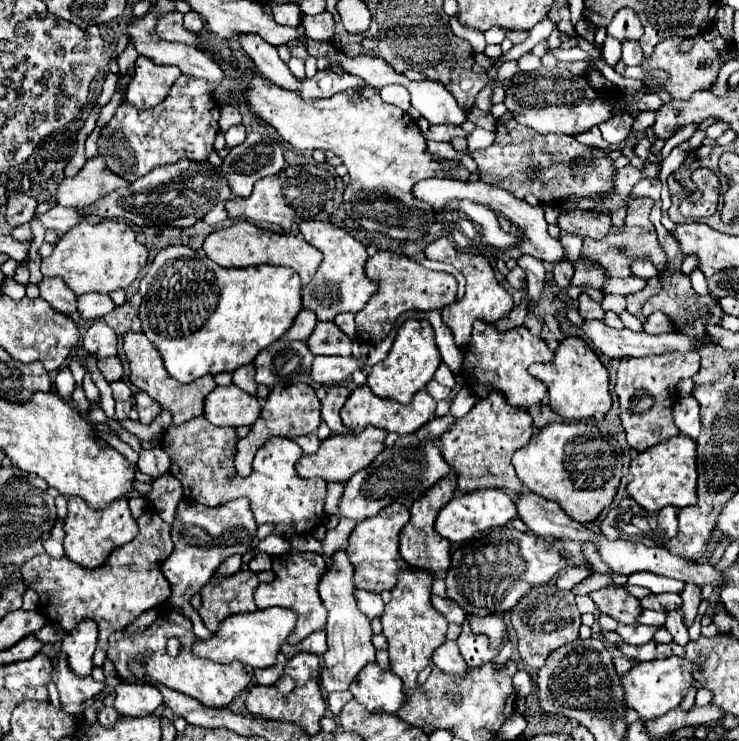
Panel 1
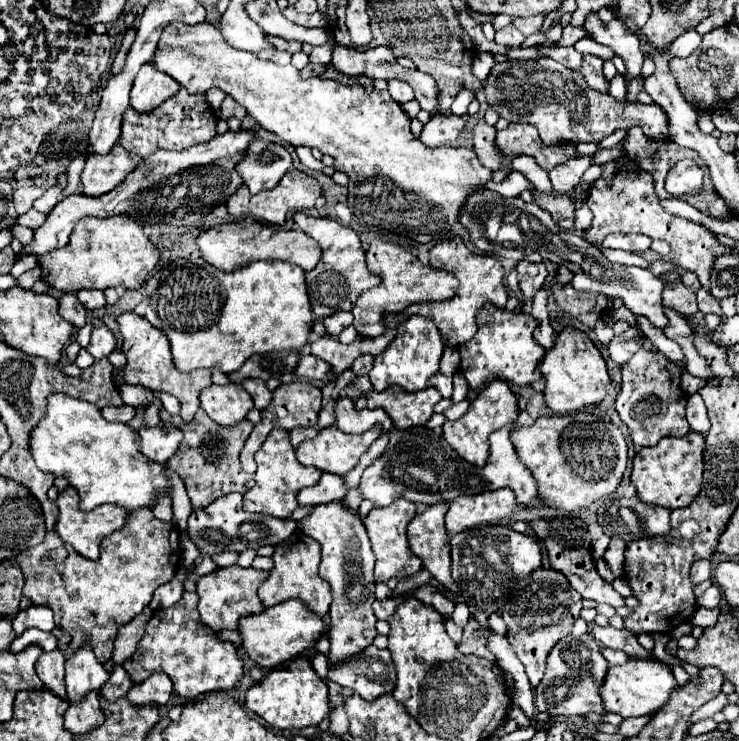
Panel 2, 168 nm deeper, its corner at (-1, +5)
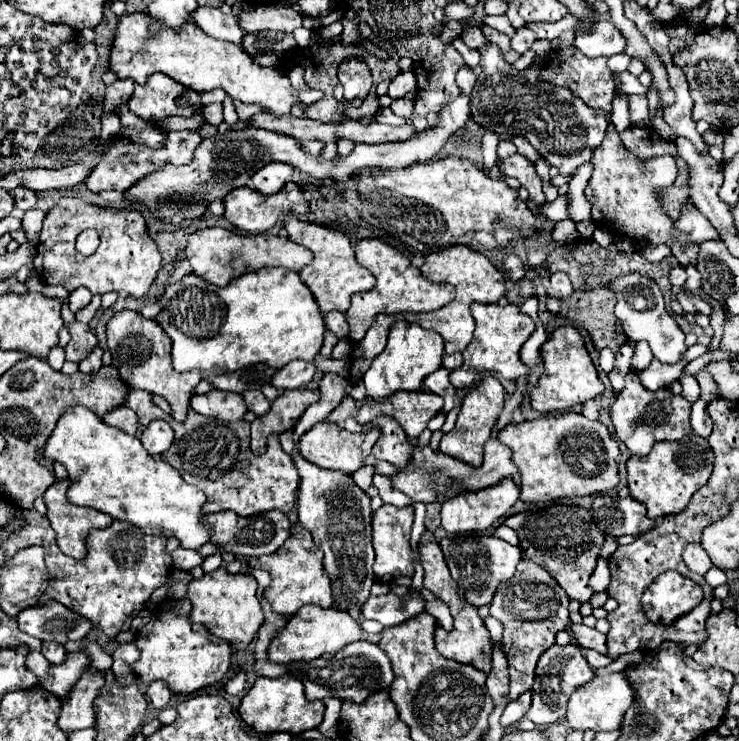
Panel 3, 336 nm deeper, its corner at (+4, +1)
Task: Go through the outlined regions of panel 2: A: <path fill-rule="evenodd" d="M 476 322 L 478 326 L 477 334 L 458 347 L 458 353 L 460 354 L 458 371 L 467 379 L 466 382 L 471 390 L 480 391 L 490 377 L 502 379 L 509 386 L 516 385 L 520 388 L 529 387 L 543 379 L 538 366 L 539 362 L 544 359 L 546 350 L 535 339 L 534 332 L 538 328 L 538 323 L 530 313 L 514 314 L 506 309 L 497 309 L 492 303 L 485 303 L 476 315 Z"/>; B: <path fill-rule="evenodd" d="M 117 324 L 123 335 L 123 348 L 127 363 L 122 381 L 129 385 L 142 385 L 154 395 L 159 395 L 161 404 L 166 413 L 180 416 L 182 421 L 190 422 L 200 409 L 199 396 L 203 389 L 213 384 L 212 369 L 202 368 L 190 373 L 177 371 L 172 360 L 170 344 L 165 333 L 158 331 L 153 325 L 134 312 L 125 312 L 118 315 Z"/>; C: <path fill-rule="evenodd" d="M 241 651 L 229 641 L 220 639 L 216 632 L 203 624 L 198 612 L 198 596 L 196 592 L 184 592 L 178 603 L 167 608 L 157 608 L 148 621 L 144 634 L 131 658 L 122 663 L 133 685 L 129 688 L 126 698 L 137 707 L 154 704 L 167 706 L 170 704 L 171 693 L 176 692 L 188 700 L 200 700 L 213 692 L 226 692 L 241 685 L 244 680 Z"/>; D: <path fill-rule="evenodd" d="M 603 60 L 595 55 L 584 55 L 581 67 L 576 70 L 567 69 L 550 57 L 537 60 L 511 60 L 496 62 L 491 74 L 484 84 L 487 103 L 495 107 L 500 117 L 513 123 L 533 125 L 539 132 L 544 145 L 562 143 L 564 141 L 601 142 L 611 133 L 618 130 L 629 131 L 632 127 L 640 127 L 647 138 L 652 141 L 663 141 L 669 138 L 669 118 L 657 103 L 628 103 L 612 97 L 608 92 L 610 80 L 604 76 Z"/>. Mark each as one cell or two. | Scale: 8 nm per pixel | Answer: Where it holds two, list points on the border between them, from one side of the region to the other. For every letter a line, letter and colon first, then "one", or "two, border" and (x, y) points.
A: one
B: two, border (158, 394), (162, 391), (172, 394), (179, 402), (179, 414)
C: two, border (134, 684), (140, 682), (153, 672), (160, 671), (170, 679), (174, 691)
D: two, border (576, 69), (591, 88), (601, 92), (608, 92)

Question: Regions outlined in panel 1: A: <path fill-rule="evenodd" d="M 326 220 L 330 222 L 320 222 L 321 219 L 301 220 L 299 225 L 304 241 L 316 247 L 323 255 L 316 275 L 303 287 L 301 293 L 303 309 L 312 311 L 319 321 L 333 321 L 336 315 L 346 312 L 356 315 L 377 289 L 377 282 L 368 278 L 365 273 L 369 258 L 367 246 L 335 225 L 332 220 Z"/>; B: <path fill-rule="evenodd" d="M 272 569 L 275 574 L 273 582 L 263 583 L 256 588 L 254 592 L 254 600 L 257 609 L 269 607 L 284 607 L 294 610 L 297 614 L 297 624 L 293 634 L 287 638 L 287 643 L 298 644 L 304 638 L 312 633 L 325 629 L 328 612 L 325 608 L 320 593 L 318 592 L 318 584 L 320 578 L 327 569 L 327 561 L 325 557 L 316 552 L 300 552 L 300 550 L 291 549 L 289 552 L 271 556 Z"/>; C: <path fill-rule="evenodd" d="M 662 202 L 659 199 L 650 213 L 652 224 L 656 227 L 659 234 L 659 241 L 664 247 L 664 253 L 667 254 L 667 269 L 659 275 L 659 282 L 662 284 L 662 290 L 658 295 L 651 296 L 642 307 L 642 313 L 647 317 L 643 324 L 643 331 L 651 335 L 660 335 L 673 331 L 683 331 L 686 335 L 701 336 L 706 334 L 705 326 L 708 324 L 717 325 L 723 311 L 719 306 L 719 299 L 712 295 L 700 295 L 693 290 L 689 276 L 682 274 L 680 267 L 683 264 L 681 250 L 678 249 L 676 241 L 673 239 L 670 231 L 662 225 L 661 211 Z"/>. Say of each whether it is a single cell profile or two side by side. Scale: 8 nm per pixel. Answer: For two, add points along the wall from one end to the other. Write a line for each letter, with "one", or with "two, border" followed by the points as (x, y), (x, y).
A: one
B: one
C: two, border (646, 316), (653, 311), (661, 311), (673, 323), (676, 330)

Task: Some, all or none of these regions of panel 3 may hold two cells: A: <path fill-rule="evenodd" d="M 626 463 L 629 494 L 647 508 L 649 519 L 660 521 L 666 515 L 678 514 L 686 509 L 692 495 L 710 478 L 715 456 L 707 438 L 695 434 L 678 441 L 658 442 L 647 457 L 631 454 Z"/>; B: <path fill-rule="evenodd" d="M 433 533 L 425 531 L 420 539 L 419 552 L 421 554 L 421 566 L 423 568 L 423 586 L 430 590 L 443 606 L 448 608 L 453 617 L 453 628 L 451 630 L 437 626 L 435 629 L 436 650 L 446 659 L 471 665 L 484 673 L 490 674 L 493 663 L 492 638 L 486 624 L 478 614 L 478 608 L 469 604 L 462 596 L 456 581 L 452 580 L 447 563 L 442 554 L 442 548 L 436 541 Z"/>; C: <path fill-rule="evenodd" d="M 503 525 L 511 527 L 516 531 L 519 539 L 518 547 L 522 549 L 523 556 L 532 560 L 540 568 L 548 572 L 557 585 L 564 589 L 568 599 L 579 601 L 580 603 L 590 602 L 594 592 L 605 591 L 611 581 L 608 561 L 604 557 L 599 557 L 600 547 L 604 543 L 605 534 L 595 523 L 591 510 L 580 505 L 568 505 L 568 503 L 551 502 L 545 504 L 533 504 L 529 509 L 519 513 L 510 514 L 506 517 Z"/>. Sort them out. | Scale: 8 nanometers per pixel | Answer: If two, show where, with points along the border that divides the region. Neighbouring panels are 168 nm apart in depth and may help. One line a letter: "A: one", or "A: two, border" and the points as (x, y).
A: one
B: one
C: two, border (599, 557), (587, 583), (593, 592)

